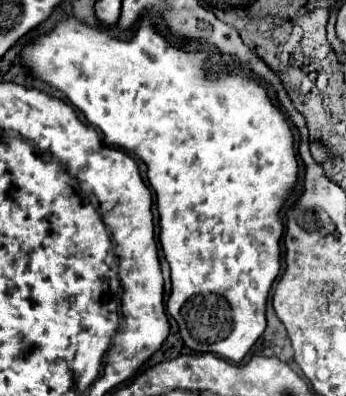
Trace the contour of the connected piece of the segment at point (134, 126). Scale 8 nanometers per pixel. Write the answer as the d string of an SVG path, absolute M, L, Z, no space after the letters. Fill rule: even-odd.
M70 17L70 19L64 19L62 23L58 23L52 33L36 39L34 43L30 43L22 49L22 59L32 69L32 73L38 79L50 83L52 87L64 91L66 97L72 101L72 105L86 115L86 121L106 135L108 145L118 145L126 151L132 151L134 155L138 155L146 163L148 181L156 193L156 207L158 207L158 215L160 215L160 221L158 221L160 223L160 245L166 255L166 261L170 263L170 273L172 273L172 293L166 303L166 309L180 323L180 335L192 351L198 351L198 353L210 351L222 359L238 363L238 361L242 361L242 357L250 351L250 347L256 343L256 339L266 329L266 299L268 299L268 291L270 291L274 279L278 277L280 237L284 231L278 211L282 209L292 187L296 185L298 161L296 161L296 153L294 153L291 125L286 119L285 112L272 105L266 89L258 83L257 79L246 73L241 66L236 66L232 71L226 73L217 73L206 68L207 58L208 53L205 50L190 51L172 47L162 35L154 33L154 27L150 25L148 19L144 19L140 23L140 27L136 29L136 33L132 37L116 39L116 37L108 35L106 29L100 31L100 29L86 27ZM216 305L222 305L224 311L228 311L230 317L226 319L226 315L224 315L224 321L230 321L230 331L228 329L222 331L222 329L214 327L214 321L216 321L214 307Z

